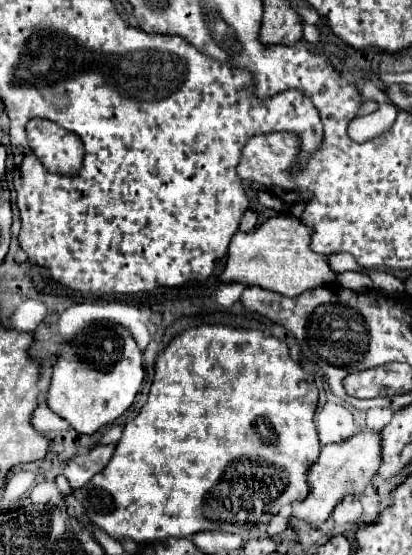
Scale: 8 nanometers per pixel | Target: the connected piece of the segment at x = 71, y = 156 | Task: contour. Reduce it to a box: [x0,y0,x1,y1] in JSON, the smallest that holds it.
[27,119,85,175]

